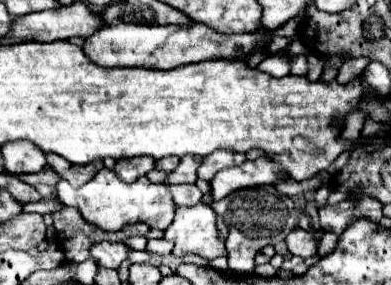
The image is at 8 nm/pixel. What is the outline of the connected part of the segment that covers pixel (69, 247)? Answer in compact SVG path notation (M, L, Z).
M63 207L61 211L51 213L53 227L57 229L57 243L65 253L67 263L77 263L89 258L89 247L97 241L113 241L121 243L125 237L131 235L147 235L149 227L145 223L127 225L119 233L107 233L103 229L95 229L91 223L83 221L79 209Z

